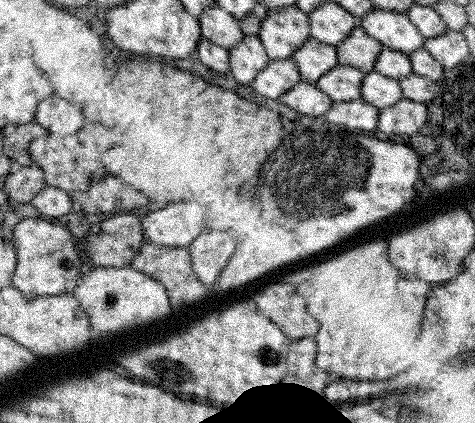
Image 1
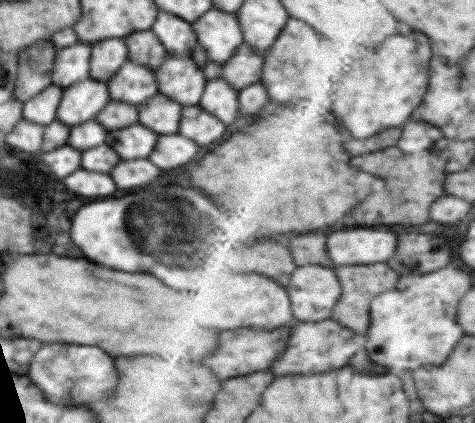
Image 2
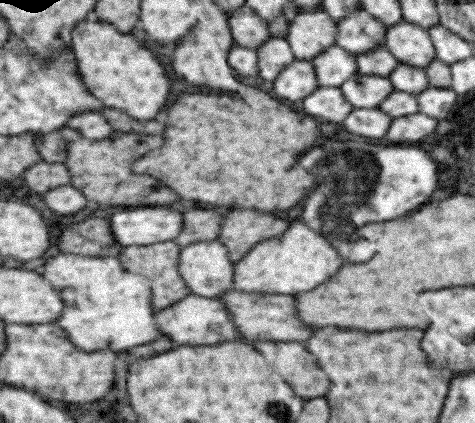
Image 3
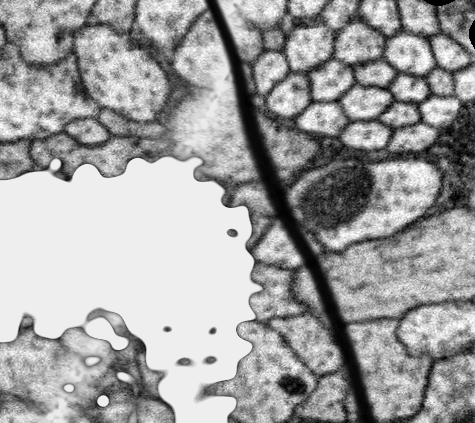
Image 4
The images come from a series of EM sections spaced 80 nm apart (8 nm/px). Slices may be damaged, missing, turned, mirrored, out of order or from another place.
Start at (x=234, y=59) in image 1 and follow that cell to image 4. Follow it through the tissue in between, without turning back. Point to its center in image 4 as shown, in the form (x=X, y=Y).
(x=271, y=67)

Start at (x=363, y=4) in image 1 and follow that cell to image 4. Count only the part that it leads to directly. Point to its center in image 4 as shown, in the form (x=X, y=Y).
(x=381, y=13)

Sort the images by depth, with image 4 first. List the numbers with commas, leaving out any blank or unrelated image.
4, 3, 2, 1

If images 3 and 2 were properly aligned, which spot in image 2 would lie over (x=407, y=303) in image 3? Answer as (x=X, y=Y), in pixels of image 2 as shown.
(x=130, y=330)

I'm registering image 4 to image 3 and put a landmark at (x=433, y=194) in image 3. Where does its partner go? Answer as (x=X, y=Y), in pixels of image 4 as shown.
(x=432, y=207)

